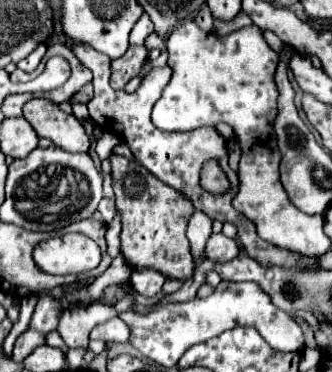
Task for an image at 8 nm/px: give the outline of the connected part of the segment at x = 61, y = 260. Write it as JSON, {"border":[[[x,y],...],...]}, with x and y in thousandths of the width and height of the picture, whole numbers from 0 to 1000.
{"border":[[[202,626],[123,648],[99,669],[105,712],[148,739],[262,734],[298,707],[298,664],[244,626]]]}

